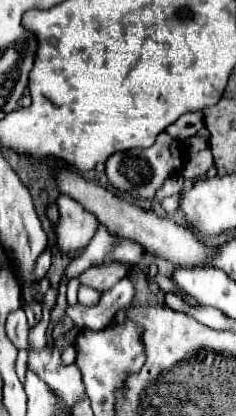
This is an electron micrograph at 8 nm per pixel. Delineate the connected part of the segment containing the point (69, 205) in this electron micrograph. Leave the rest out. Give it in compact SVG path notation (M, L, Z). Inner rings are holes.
M59 195L57 205L61 211L61 221L57 225L57 247L63 253L85 249L99 227L99 219L69 195Z

